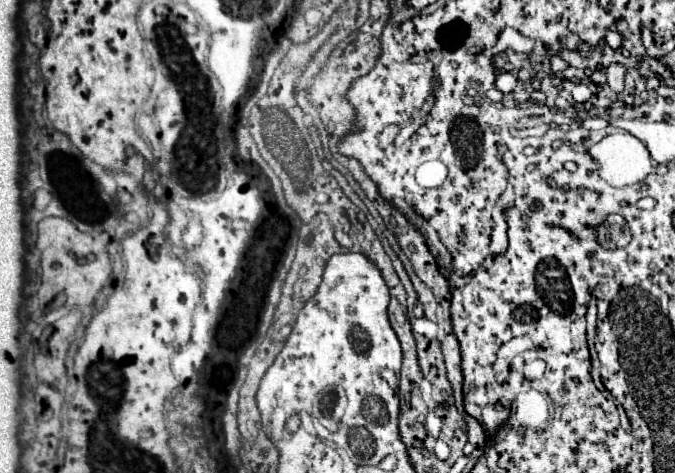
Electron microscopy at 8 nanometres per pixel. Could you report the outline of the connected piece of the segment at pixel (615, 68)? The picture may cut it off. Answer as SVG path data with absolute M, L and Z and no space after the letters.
M615 63L609 67L599 67L598 69L606 74L610 88L616 93L621 93L624 88L625 68L621 64Z

